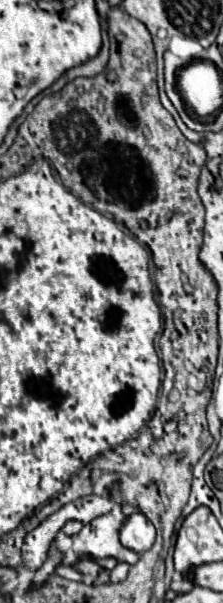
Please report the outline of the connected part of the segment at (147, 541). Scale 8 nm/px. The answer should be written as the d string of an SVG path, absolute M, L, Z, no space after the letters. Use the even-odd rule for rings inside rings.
M142 513L130 515L120 529L120 543L134 553L144 553L154 545L154 525Z

